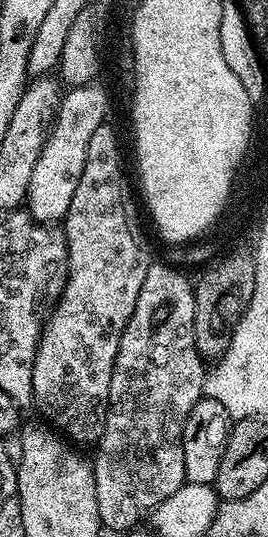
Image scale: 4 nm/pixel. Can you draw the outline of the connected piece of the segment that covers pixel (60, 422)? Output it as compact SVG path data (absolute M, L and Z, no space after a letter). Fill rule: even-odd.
M110 123L96 127L96 131L92 131L92 139L88 139L88 159L84 159L80 183L76 183L72 203L68 203L64 232L70 268L66 270L64 291L42 326L36 363L32 367L32 405L47 417L45 420L63 438L78 447L94 447L104 435L116 351L120 347L124 327L128 319L132 319L136 299L140 299L140 287L144 287L144 279L152 264L151 258L146 258L130 222L130 201L126 198L126 177L122 174L122 149L118 146L118 133Z

